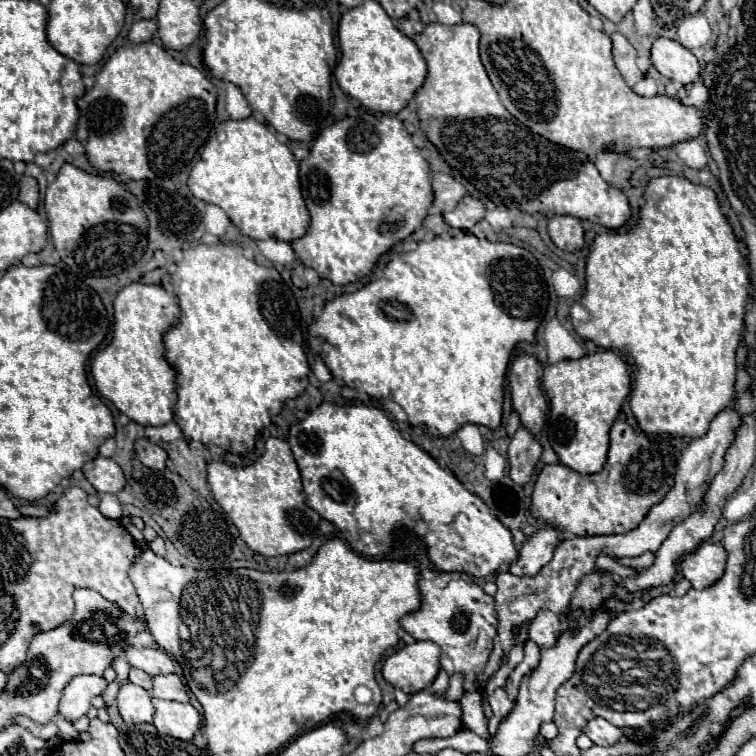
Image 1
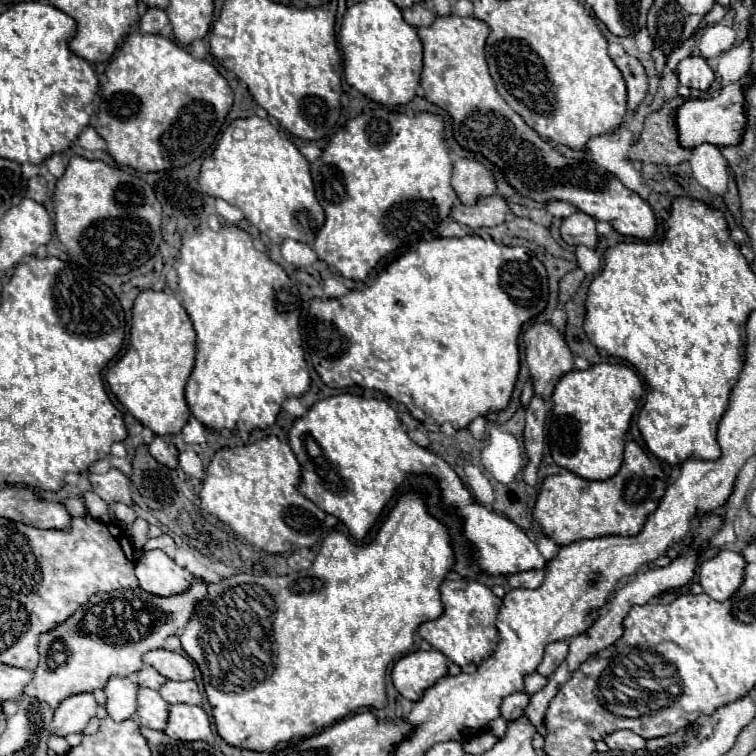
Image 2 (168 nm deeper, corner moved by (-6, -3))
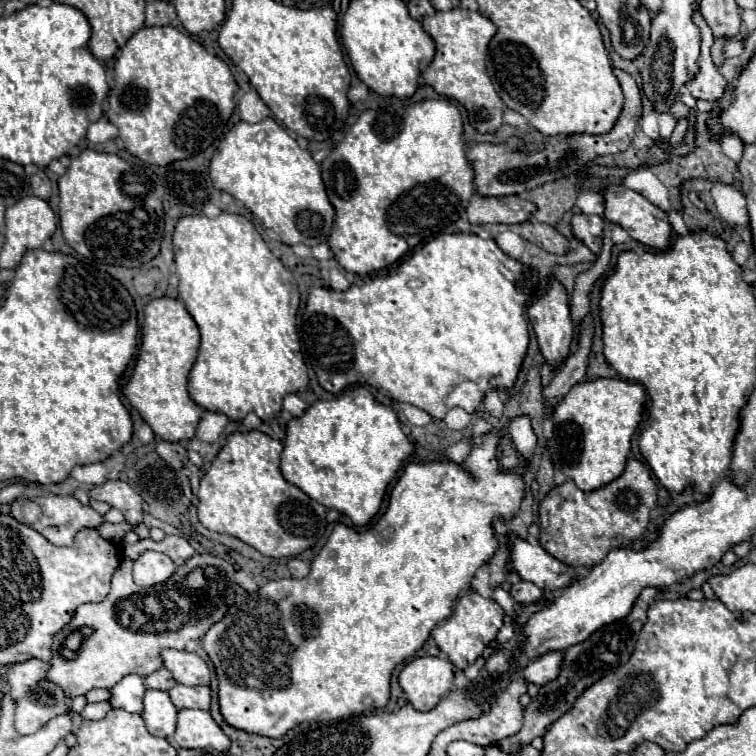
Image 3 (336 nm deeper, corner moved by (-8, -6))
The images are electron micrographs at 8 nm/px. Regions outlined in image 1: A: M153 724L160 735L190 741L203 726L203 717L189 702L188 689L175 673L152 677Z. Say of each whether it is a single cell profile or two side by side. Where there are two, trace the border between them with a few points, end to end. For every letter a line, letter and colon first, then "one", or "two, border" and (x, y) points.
A: two, border (151, 697), (170, 699), (188, 702)

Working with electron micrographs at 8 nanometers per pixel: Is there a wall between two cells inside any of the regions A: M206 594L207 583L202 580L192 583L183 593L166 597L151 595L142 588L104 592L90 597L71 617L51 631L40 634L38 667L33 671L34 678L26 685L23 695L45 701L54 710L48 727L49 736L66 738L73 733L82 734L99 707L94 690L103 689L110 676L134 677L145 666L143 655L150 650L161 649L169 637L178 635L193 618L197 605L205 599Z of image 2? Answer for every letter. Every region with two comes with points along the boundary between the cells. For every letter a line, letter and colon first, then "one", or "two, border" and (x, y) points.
A: two, border (92, 693), (73, 693), (54, 710)

